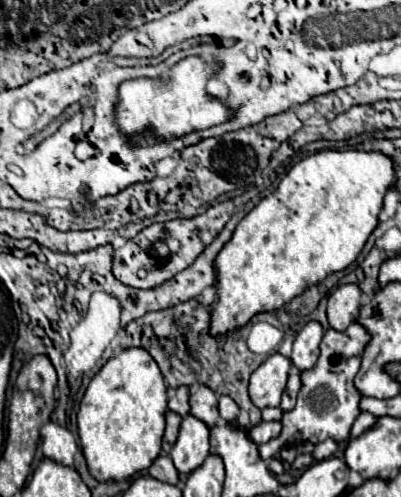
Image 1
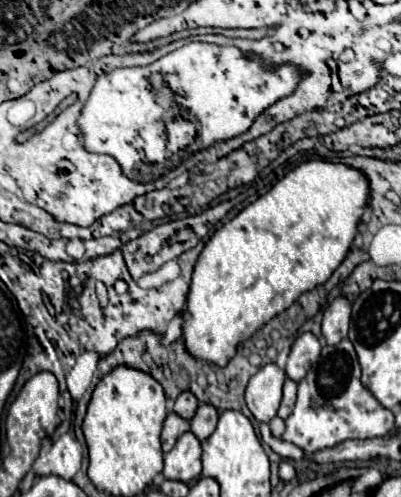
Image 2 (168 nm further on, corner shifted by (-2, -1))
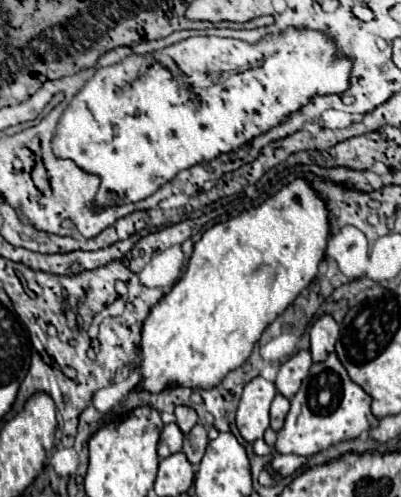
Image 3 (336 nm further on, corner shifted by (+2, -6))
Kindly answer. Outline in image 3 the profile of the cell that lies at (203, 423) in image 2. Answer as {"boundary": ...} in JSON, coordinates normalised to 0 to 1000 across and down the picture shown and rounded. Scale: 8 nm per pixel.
{"boundary":[[[489,855],[464,879],[459,879],[459,915],[464,924],[479,932],[479,936],[494,936],[499,924],[509,920],[509,907],[514,907],[514,895],[519,895],[519,875],[514,875],[514,863],[509,855]]]}

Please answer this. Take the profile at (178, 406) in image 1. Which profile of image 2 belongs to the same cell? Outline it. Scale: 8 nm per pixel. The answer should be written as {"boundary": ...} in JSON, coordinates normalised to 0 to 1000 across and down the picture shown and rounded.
{"boundary":[[[459,789],[459,793],[449,793],[449,797],[439,801],[434,829],[439,829],[444,837],[454,837],[459,845],[474,845],[474,841],[484,837],[489,821],[494,821],[494,805],[489,805],[489,797],[484,797],[484,793]]]}

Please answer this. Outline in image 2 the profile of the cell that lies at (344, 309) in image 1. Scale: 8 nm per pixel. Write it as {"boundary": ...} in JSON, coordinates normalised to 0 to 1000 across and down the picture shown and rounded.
{"boundary":[[[863,596],[833,600],[833,608],[823,608],[823,616],[808,624],[803,672],[818,684],[818,692],[843,692],[853,680],[863,680],[873,656],[873,628],[878,612]]]}

